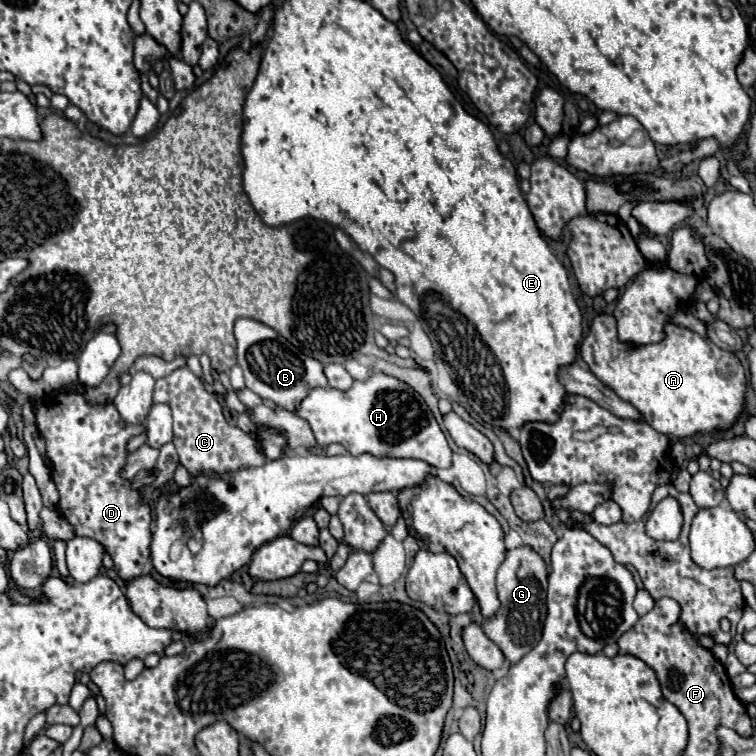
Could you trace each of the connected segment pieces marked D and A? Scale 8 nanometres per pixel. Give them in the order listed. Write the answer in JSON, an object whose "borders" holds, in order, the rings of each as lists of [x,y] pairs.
{"borders":[[[[56,397],[44,399],[36,403],[36,425],[46,443],[46,455],[52,461],[52,481],[58,487],[60,503],[58,511],[72,525],[74,533],[80,537],[90,537],[100,541],[108,555],[114,561],[114,571],[122,581],[130,581],[144,575],[144,565],[150,557],[150,523],[152,509],[148,503],[142,503],[142,489],[134,489],[130,479],[122,477],[122,469],[128,459],[128,441],[146,433],[142,423],[128,425],[112,403],[106,405],[90,405],[84,397]]],[[[598,315],[592,325],[586,339],[580,343],[580,355],[588,363],[590,371],[610,389],[616,391],[616,395],[628,403],[632,403],[642,415],[644,421],[654,427],[656,431],[686,439],[696,433],[712,435],[716,431],[730,429],[744,411],[746,401],[746,371],[738,357],[730,351],[724,351],[716,347],[714,343],[704,341],[700,335],[696,335],[690,329],[678,327],[674,323],[668,323],[666,327],[666,339],[660,343],[652,343],[648,347],[638,347],[632,351],[632,347],[624,347],[616,339],[616,321],[612,315]]]]}

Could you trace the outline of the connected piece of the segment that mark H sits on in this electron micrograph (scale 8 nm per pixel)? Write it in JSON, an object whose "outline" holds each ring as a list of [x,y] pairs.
{"outline":[[[372,373],[368,381],[356,381],[348,391],[310,391],[296,415],[312,425],[322,449],[330,443],[340,443],[352,455],[370,453],[376,457],[408,457],[426,461],[436,469],[452,465],[452,449],[424,399],[406,383],[384,373]]]}

